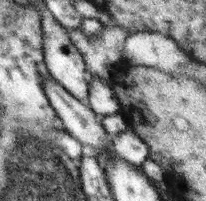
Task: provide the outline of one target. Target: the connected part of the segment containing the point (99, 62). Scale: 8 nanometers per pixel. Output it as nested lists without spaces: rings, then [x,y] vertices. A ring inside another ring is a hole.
[[[102,26],[103,30],[95,38],[85,36],[80,29],[73,29],[68,33],[73,45],[82,54],[87,74],[99,77],[111,86],[113,67],[122,60],[121,49],[123,49],[123,43],[131,33],[122,27]]]

